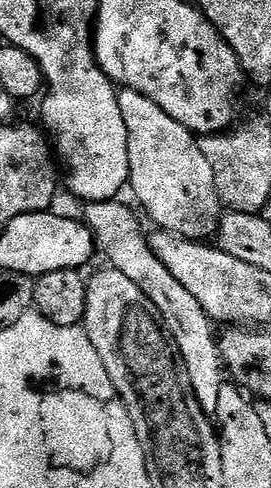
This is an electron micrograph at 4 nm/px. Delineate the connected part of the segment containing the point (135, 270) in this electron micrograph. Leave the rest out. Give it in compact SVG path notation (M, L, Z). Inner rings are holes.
M119 199L89 203L85 207L88 209L85 210L83 219L96 237L97 249L102 256L104 252L108 259L105 261L111 267L122 270L122 274L126 274L126 278L136 283L142 294L146 294L146 298L154 302L164 327L178 346L180 357L186 366L186 374L190 374L190 386L194 386L194 394L202 410L215 414L220 391L226 383L226 372L222 367L217 333L212 333L214 321L202 310L198 298L194 298L194 294L190 294L190 290L186 290L186 286L182 286L182 282L178 282L178 278L174 278L174 274L166 270L164 263L156 257L149 237L144 237L139 218L126 205L120 203Z

